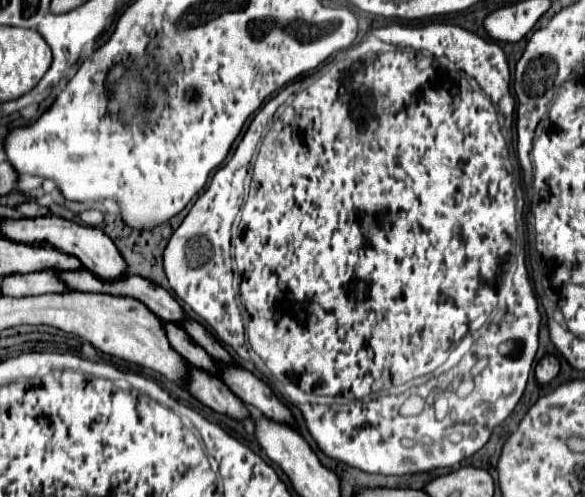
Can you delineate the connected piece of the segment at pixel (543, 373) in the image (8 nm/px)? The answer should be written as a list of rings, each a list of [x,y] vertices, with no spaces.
[[[545,355],[535,367],[535,381],[537,385],[547,385],[555,379],[557,373],[559,373],[559,359],[555,355]]]

